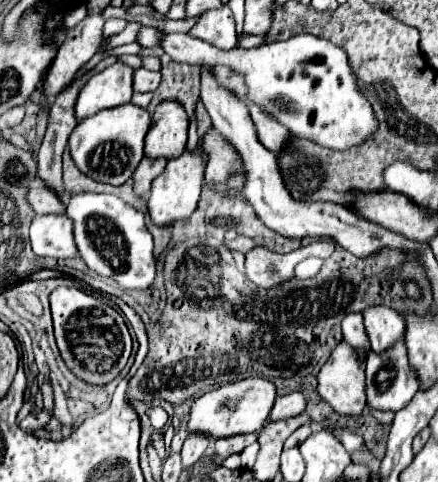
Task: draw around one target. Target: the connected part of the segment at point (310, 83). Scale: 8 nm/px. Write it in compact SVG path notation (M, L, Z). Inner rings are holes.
M187 33L165 35L161 47L165 53L189 65L227 65L245 79L249 89L247 103L259 105L265 113L275 117L293 137L309 139L319 147L333 151L347 151L373 141L379 123L371 103L359 87L359 79L347 59L347 53L331 45L327 39L319 39L311 33L293 35L287 41L269 43L257 49L217 49L211 43L193 39Z

